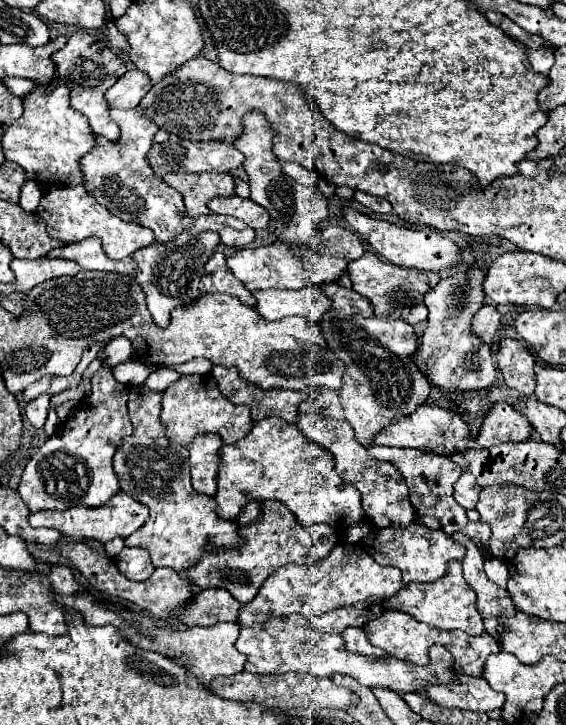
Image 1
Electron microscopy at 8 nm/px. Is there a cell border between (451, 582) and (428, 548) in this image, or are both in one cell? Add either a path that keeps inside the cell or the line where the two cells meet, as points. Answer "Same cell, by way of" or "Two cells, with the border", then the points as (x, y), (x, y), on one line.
Two cells, with the border (403, 585), (438, 580), (442, 575), (446, 574), (448, 565), (452, 561), (461, 562)

